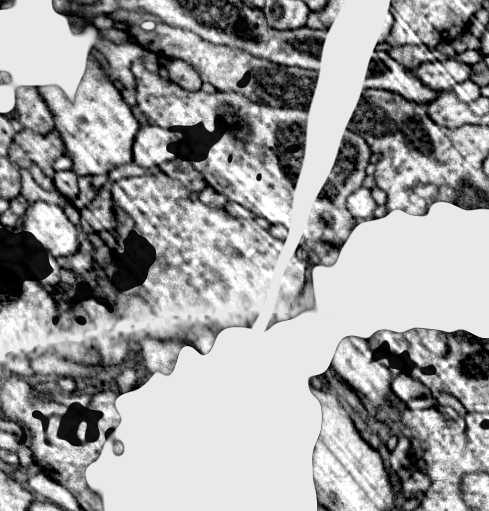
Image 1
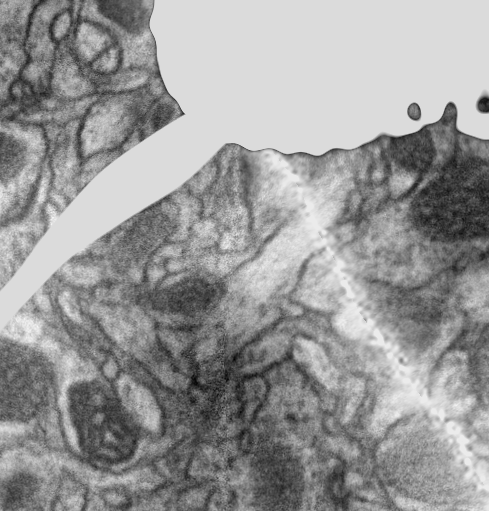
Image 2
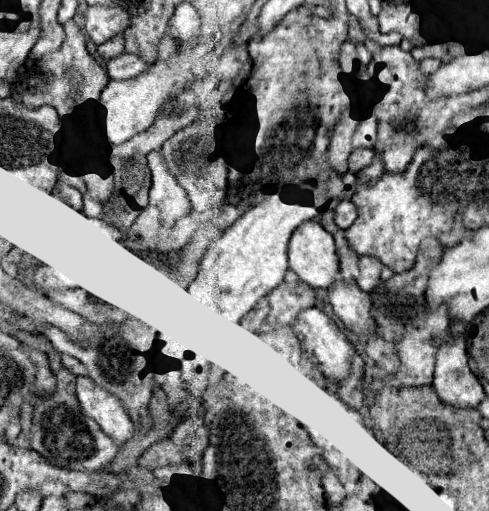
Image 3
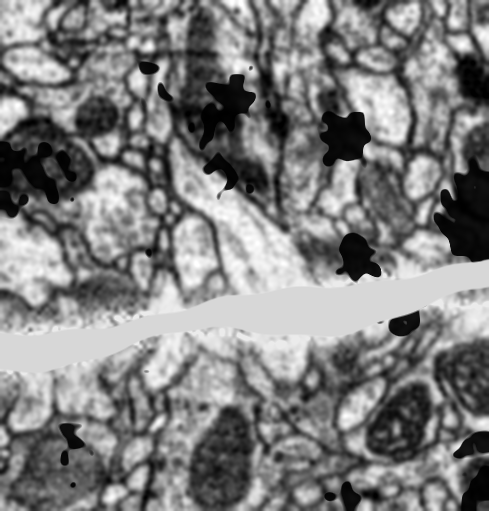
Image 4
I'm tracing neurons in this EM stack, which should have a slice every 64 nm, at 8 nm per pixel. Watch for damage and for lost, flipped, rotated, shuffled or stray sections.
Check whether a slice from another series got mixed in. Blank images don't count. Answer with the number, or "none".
1

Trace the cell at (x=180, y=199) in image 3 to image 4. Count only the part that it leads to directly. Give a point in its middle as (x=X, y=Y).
(x=342, y=191)

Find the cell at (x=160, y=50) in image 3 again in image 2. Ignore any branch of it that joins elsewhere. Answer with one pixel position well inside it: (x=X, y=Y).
(x=158, y=86)

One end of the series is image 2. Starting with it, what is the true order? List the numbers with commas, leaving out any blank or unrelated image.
2, 4, 3

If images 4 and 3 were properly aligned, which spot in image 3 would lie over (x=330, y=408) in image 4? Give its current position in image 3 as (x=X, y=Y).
(x=135, y=410)

